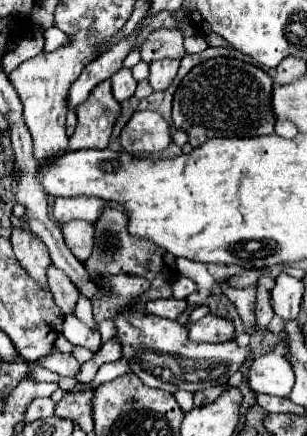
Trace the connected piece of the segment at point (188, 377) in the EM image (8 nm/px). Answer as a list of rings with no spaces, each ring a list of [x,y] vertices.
[[[135,308],[117,314],[113,320],[117,324],[115,336],[123,346],[123,356],[129,360],[131,370],[143,380],[143,384],[171,394],[177,390],[197,392],[209,386],[223,386],[227,384],[229,376],[235,374],[251,356],[251,348],[241,348],[235,340],[221,344],[193,342],[187,338],[187,328],[175,320],[143,316]]]

